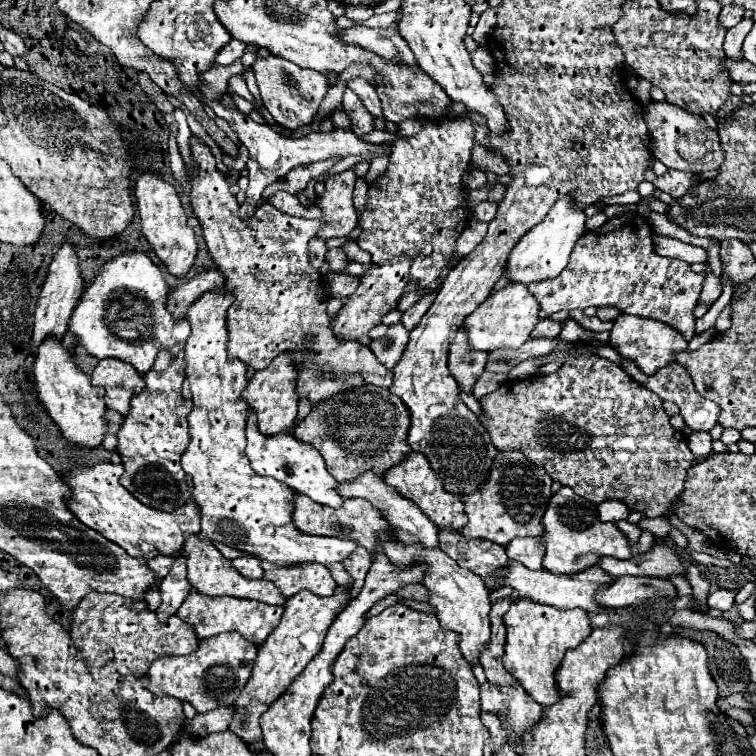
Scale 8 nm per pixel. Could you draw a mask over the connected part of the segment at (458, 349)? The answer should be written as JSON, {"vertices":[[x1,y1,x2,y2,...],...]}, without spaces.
{"vertices":[[460,331,450,341,450,347,448,347,448,369,450,369,452,377,458,381,458,389,460,391,472,393,474,383,480,379,480,375,484,371,486,357,488,357,488,353,474,351,470,347,470,343,462,337]]}

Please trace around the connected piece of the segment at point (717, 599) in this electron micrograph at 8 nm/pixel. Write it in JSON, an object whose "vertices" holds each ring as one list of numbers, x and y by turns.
{"vertices":[[718,589,708,595,708,605,718,607,720,611,728,611,734,605,734,597,736,597,736,593,726,591,726,589]]}

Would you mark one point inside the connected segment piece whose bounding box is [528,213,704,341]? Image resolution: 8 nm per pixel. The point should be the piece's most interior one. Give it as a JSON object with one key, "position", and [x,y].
{"position":[616,265]}

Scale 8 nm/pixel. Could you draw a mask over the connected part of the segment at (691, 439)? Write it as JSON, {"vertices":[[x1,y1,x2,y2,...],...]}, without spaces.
{"vertices":[[695,431,687,438,687,445,695,457,712,452,712,437,709,432]]}

